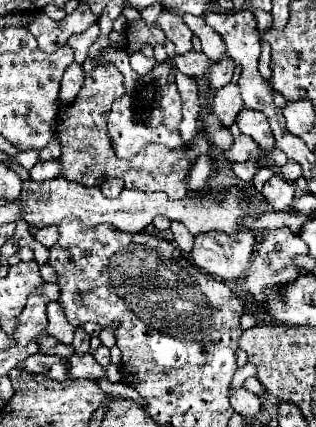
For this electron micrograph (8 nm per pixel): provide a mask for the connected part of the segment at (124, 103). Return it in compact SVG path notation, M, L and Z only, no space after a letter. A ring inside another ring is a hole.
M126 93L112 103L112 111L108 115L108 135L120 159L132 159L150 143L162 143L168 149L184 147L178 131L168 131L164 125L158 125L158 129L150 129L144 123L136 123L134 105L134 97Z

